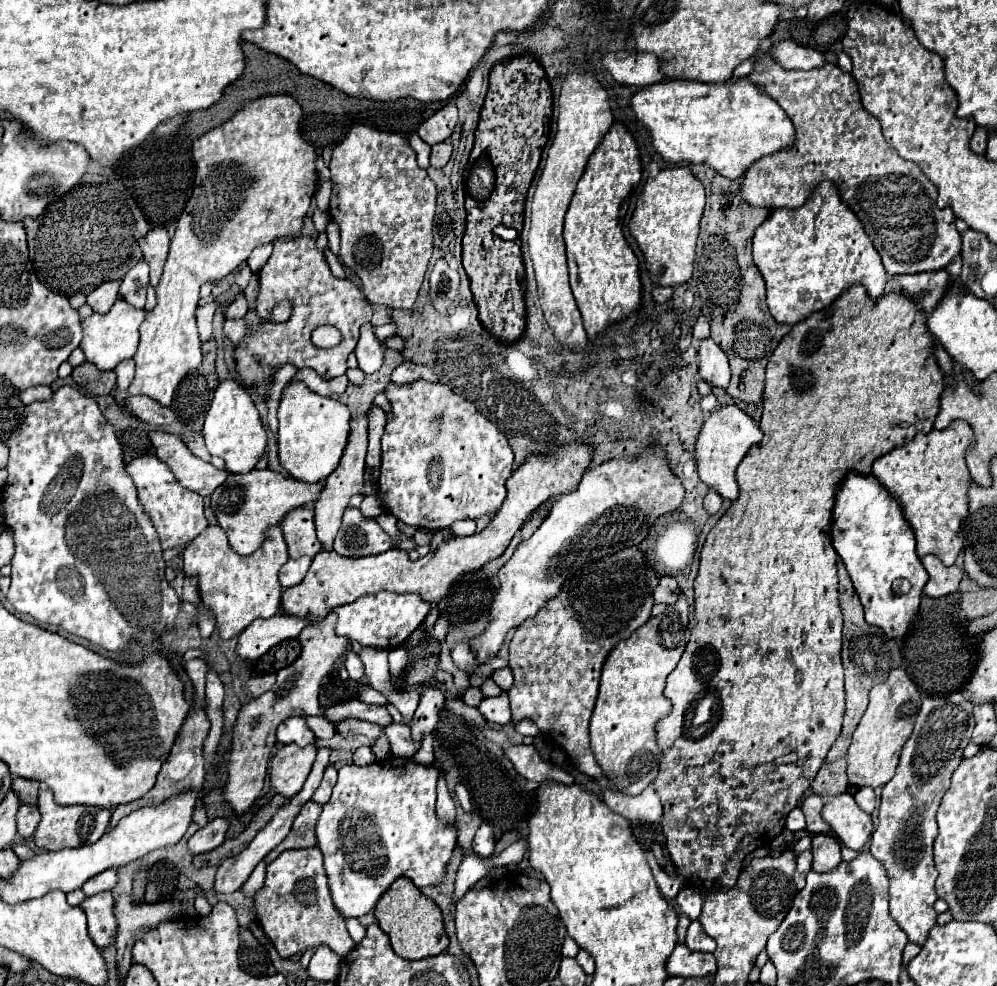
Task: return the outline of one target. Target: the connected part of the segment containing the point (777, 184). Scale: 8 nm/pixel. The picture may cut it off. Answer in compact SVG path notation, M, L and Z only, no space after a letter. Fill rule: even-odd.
M758 50L748 80L778 102L778 106L788 114L796 130L792 146L762 156L744 172L740 182L740 196L750 206L768 208L768 210L778 210L778 208L794 210L804 204L820 182L830 180L840 190L842 202L846 202L846 206L854 210L854 214L862 222L888 274L894 276L894 274L918 274L918 272L942 270L954 258L960 256L962 238L956 230L954 224L956 216L952 208L938 208L936 186L920 172L920 168L914 162L900 158L894 152L894 148L886 144L878 120L872 114L868 114L860 104L858 84L852 74L842 72L834 64L824 64L812 70L786 70L772 60L770 52Z

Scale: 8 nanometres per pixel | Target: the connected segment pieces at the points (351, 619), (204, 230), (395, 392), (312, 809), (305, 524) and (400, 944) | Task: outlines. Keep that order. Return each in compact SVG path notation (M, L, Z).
M378 592L376 596L362 596L352 604L344 604L334 608L338 614L336 634L348 636L362 646L372 648L398 648L424 620L430 604L424 602L416 594L394 594L394 592Z
M262 96L192 144L192 158L196 164L194 188L170 242L170 254L162 280L156 286L158 304L152 312L146 314L140 326L140 344L134 354L136 376L130 384L130 394L148 396L162 406L170 406L182 378L194 372L202 362L194 314L198 308L200 286L204 282L218 282L234 272L242 262L246 262L254 248L270 244L282 236L294 236L302 230L304 216L310 208L318 184L318 154L314 146L302 138L300 118L302 108L292 96Z
M424 380L408 384L388 382L384 394L390 400L390 414L386 414L382 466L376 482L376 494L384 510L404 524L428 530L442 530L456 520L476 520L484 514L498 512L506 498L506 480L514 472L514 454L496 424L482 416L472 402L456 396L452 388L444 384Z
M306 802L302 806L302 810L298 812L298 816L294 818L294 824L290 828L290 834L264 858L264 862L272 862L278 854L282 854L284 850L288 848L310 848L310 846L316 846L316 836L314 836L314 826L316 826L316 820L320 816L320 810L322 806L316 804L316 802Z
M296 508L292 510L284 522L280 524L286 544L288 544L288 552L290 558L300 558L300 556L316 556L322 546L316 540L316 532L314 532L314 514L310 508Z
M400 876L392 882L388 892L380 896L374 908L374 916L378 920L378 926L388 934L394 952L402 958L420 960L420 958L436 956L444 952L448 946L448 936L444 932L440 908L430 898L426 898L408 878Z

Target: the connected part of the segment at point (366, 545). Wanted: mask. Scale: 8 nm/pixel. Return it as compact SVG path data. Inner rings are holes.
M348 508L342 518L342 526L336 534L334 540L334 552L342 556L372 556L372 554L382 554L390 548L400 546L400 548L414 548L414 540L410 536L400 534L396 542L372 520L366 518L358 508Z

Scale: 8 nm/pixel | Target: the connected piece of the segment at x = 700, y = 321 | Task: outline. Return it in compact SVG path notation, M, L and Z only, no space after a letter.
M700 314L700 316L696 318L696 324L694 324L692 334L694 334L694 338L698 338L698 340L710 336L710 326L708 326L708 320L706 320L704 314Z

